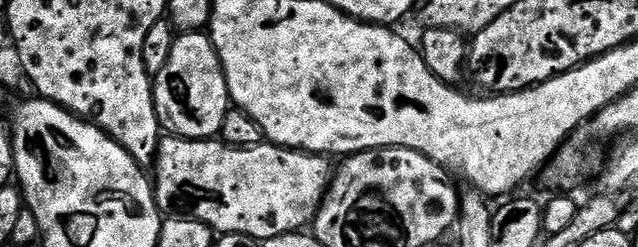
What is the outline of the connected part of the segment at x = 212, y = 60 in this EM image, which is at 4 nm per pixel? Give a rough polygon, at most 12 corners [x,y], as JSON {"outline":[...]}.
{"outline":[[206,31],[176,35],[153,77],[166,135],[219,136],[232,111]]}

